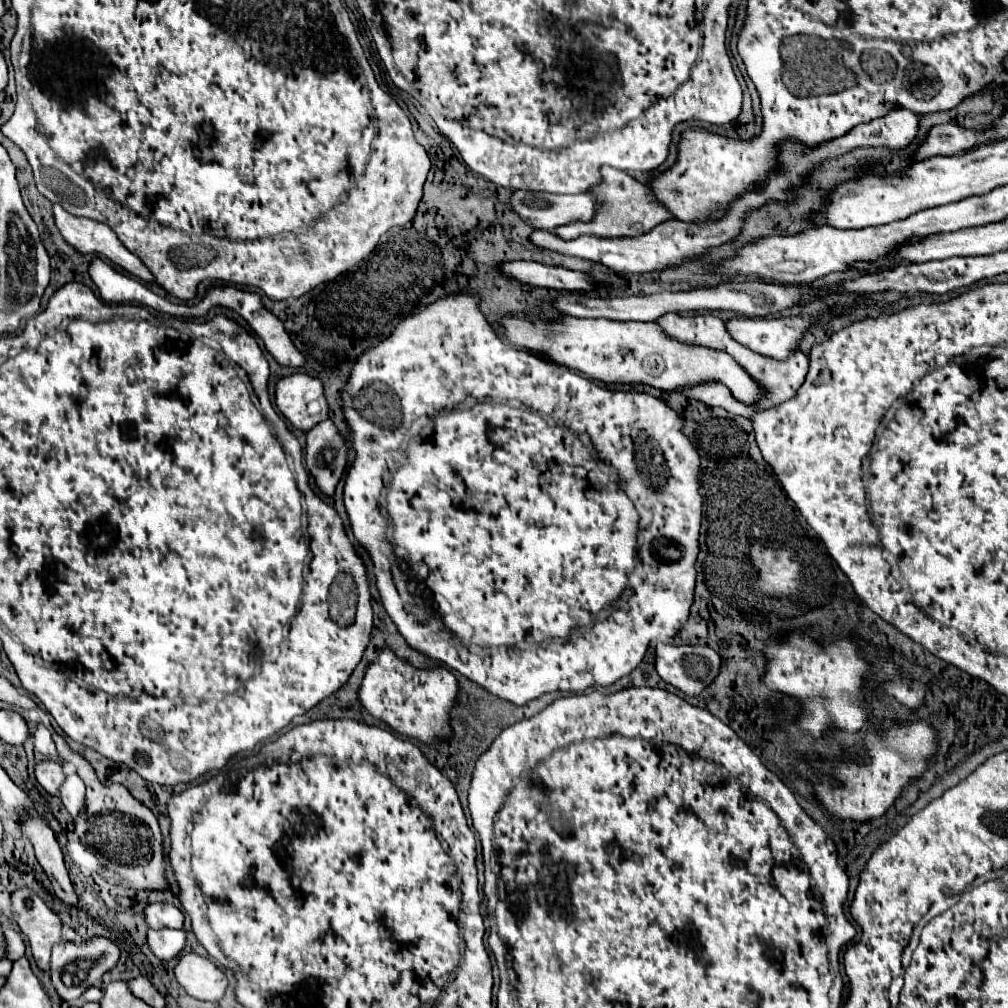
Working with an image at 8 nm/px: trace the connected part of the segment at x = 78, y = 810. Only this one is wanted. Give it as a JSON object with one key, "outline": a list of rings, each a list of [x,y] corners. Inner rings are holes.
{"outline":[[[73,773],[73,775],[67,777],[67,781],[63,783],[63,787],[59,791],[59,797],[61,797],[65,809],[71,813],[71,817],[79,817],[79,815],[83,815],[87,811],[85,785],[79,779],[77,773]]]}

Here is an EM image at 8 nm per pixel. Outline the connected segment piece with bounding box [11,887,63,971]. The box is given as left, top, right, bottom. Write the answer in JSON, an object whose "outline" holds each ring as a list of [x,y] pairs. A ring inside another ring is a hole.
{"outline":[[[19,887],[11,893],[11,903],[21,933],[33,949],[37,967],[41,971],[49,971],[51,947],[61,941],[61,917],[33,889],[27,887]]]}

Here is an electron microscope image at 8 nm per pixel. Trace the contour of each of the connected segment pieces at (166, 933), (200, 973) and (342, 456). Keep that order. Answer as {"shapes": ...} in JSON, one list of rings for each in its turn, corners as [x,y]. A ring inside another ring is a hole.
{"shapes":[[[[149,929],[147,931],[147,941],[149,941],[151,951],[159,959],[171,961],[171,959],[179,957],[179,953],[183,951],[185,941],[187,941],[187,931],[185,929],[181,929],[181,931],[171,931],[171,929],[153,931],[153,929]]],[[[187,953],[179,959],[175,979],[191,997],[201,1001],[221,1001],[229,987],[225,971],[195,953]]],[[[331,419],[321,421],[309,431],[305,467],[315,477],[319,489],[325,495],[333,495],[339,479],[347,467],[347,439],[339,433]]]]}

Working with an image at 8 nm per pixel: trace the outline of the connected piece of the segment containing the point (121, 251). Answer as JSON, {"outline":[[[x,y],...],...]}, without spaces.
{"outline":[[[53,205],[53,217],[55,217],[55,223],[57,223],[57,227],[59,227],[63,239],[65,239],[69,245],[73,245],[77,251],[89,253],[89,255],[107,257],[109,261],[113,261],[113,263],[117,263],[119,267],[123,267],[125,271],[129,271],[129,273],[133,273],[133,275],[137,275],[137,277],[141,277],[141,279],[145,279],[145,281],[153,281],[151,273],[149,273],[147,267],[139,261],[139,257],[135,257],[131,251],[127,251],[125,245],[117,239],[117,235],[115,235],[105,223],[97,223],[97,221],[87,219],[87,217],[75,217],[75,215],[67,213],[61,205]]]}

